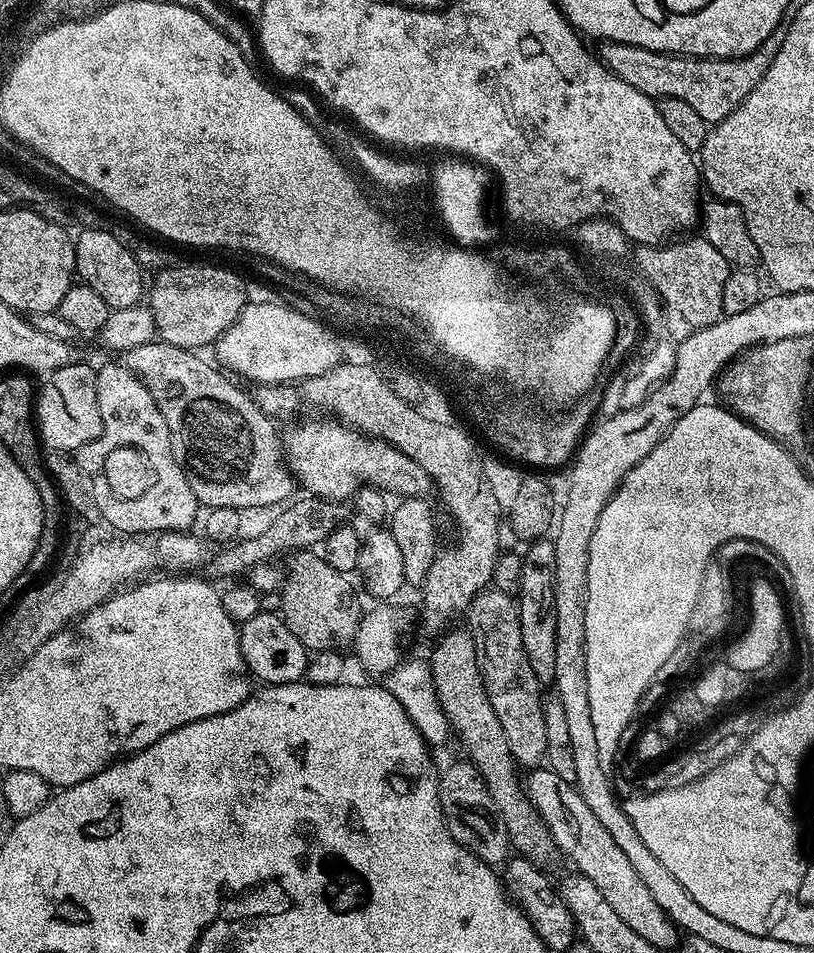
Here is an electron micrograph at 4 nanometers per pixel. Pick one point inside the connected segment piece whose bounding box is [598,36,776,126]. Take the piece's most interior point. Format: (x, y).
(714, 87)

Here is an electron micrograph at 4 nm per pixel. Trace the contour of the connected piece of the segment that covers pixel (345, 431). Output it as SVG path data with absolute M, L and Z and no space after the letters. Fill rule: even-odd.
M335 418L301 419L288 433L282 436L282 453L288 470L295 483L304 487L305 493L321 496L324 500L344 502L357 490L371 486L385 493L397 492L397 497L427 497L433 491L432 480L406 454L402 454L394 446L384 440L374 440L363 432L341 424ZM349 495L349 496L348 496ZM348 496L348 497L347 497Z

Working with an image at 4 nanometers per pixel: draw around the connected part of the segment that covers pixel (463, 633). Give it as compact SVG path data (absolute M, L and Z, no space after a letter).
M463 627L455 628L445 631L437 639L441 640L433 646L430 655L432 681L438 702L448 720L449 729L455 735L456 732L460 735L460 744L468 755L465 757L480 772L486 794L494 802L496 811L500 813L500 821L506 826L511 847L529 861L541 862L554 852L552 836L538 810L522 791L522 776L516 773L518 765L506 742L506 730L502 730L502 722L498 722L498 714L494 714L494 706L490 706L490 698L486 694L472 633Z

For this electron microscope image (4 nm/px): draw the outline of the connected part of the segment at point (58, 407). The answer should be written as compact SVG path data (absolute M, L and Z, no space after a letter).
M73 362L47 373L44 385L34 396L34 423L41 445L53 452L75 454L102 434L102 414L98 414L96 368Z

